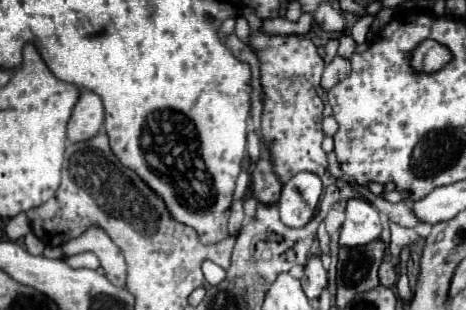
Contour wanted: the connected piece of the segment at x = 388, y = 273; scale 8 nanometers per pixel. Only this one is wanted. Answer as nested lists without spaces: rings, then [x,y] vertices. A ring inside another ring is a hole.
[[[383,262],[383,264],[379,266],[379,282],[381,282],[383,286],[387,286],[387,288],[395,286],[395,282],[397,282],[397,272],[395,272],[395,266],[393,266],[391,262]]]

